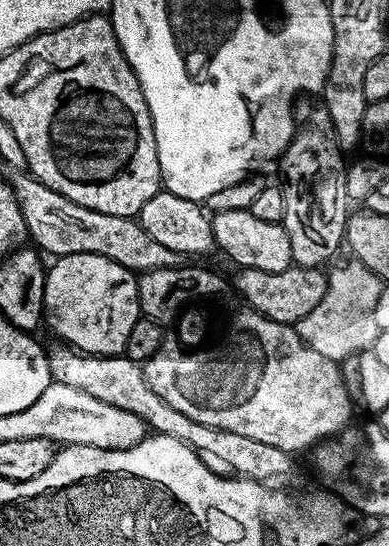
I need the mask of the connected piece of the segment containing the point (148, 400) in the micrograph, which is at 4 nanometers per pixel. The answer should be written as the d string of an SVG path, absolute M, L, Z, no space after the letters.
M60 341L48 348L49 378L54 383L71 385L71 389L79 389L83 393L91 393L91 397L99 397L99 401L107 401L107 405L116 405L119 409L127 409L127 413L135 413L145 422L150 432L175 437L192 447L198 453L204 453L210 460L218 459L225 467L230 467L234 476L242 479L258 481L274 481L289 475L293 471L294 456L283 449L275 449L275 445L266 445L263 441L254 441L252 437L243 437L239 433L227 433L227 429L215 429L207 425L199 425L191 421L191 417L183 417L179 409L167 405L155 389L145 384L145 371L142 364L126 359L120 355L86 355Z

